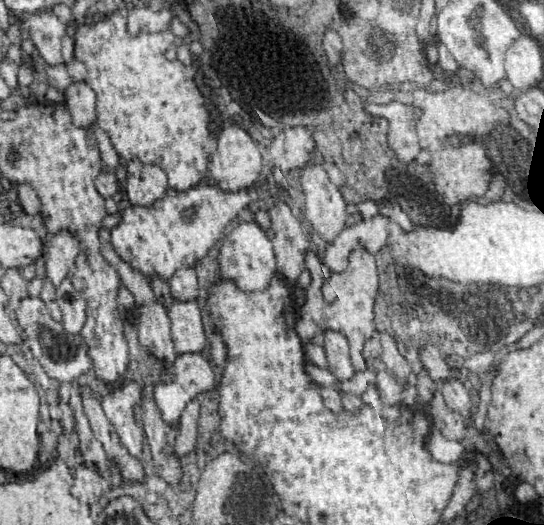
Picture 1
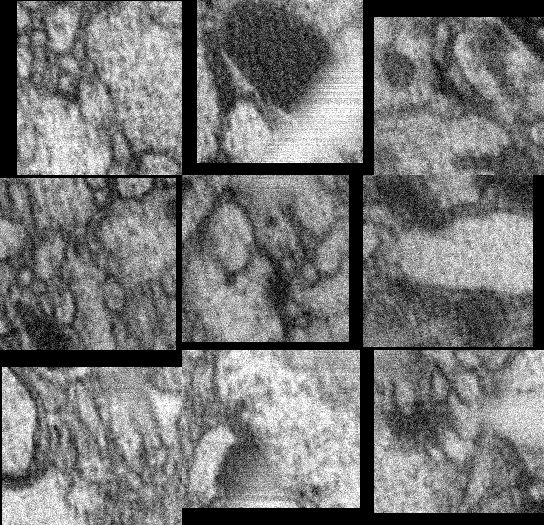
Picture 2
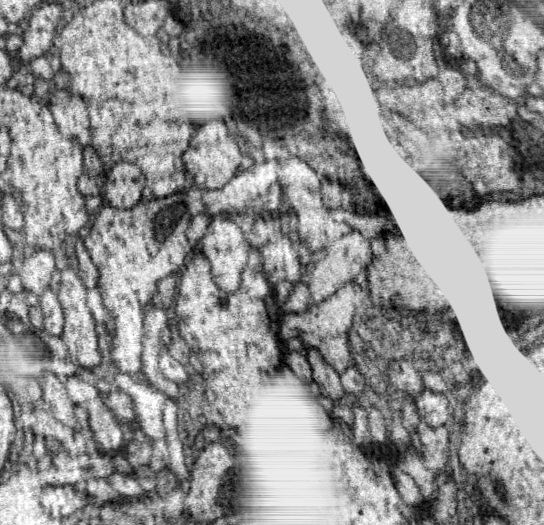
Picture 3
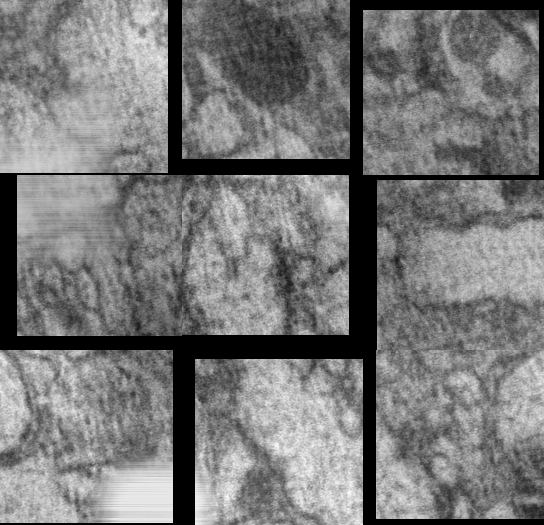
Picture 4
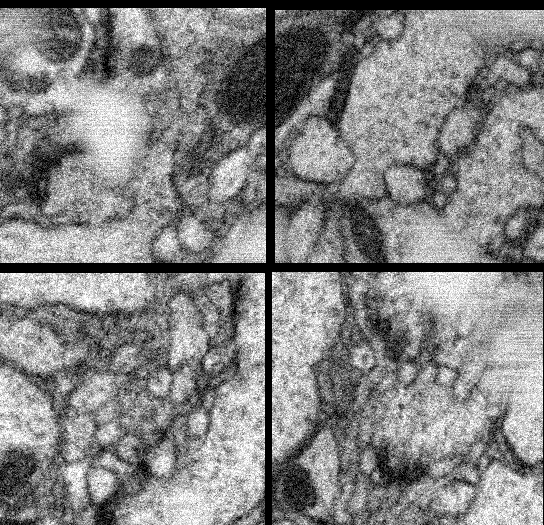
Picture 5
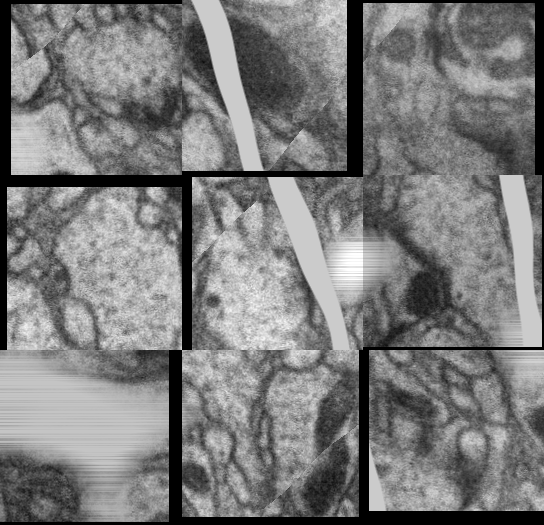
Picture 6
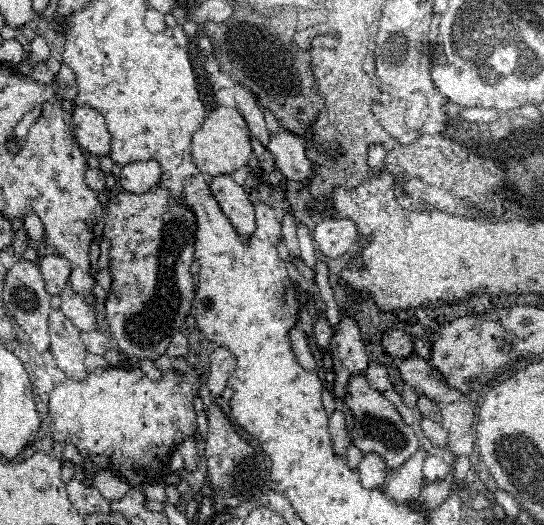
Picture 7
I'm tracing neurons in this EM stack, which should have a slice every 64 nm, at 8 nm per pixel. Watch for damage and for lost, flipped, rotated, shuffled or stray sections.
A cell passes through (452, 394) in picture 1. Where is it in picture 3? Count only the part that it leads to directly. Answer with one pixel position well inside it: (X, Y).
(434, 407)

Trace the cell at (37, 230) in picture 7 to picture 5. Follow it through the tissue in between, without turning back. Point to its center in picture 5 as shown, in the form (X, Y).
(512, 228)

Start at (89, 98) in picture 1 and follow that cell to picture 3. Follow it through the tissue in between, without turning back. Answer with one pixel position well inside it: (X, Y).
(72, 116)

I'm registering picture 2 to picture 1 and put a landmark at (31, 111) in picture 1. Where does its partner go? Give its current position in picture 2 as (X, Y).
(44, 101)

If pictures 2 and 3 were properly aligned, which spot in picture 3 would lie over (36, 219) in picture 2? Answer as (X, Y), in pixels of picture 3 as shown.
(27, 227)

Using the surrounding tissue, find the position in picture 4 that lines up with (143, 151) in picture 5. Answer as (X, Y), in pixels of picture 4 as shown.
(388, 154)

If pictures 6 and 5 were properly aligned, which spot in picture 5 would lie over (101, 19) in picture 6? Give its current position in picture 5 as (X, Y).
(451, 380)

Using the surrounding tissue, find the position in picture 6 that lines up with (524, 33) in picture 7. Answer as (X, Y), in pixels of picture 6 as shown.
(530, 25)

